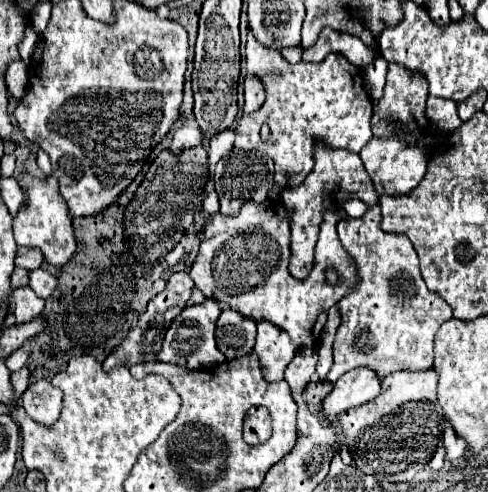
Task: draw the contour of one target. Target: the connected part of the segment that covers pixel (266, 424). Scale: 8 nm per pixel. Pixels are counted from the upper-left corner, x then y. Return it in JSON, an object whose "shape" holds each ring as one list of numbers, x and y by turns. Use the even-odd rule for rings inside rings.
{"shape":[[253,407,243,421,243,439,249,445,265,443,271,437,271,417,265,407]]}

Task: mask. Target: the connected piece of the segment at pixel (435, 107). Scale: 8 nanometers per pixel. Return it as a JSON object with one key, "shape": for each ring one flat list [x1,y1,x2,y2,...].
{"shape":[[431,95,427,101,427,117,437,123,439,129,455,131,461,125,461,119,457,115,457,103,453,99,443,99]]}

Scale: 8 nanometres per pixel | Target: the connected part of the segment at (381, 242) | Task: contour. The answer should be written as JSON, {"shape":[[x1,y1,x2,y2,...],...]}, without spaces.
{"shape":[[373,205,367,209,367,213,359,219,345,217,337,223,337,233,347,249,347,253,353,257,357,267,357,283,349,289,349,293,337,303,341,309,341,325,335,335,333,343,333,367,329,371,329,381,335,383,343,373,357,369,357,367,369,367,377,371,381,377,401,371,401,369,429,369,433,365,433,337,437,329,451,319,451,307,445,303,437,293,431,293,419,273,419,259,413,249,413,243,409,237,401,233,385,233,381,229,381,213,379,205]]}

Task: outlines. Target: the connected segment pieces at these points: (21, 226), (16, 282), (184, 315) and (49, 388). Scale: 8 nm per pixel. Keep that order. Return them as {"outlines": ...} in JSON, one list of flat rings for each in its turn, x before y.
{"outlines":[[[21,171,17,181,25,193,25,201,19,207,19,211,15,215,15,223,13,223,13,233,15,233,17,245,37,247,37,249,41,249,47,263,51,263,55,267,65,265,71,259,71,255,75,253,75,235,73,235,71,215,59,193,57,179,53,175,49,175,45,179,37,179,31,173]],[[15,267,13,275,11,275,11,287,17,289,17,287,25,287,29,283,29,271,21,269,21,267]],[[211,297,199,305,187,305,181,311,181,315,177,315,173,319,173,325,167,329,163,349,157,355,157,359,165,361,165,363,183,365,189,369,211,367,211,365,219,365,221,361,225,361,225,357,219,353,217,345,215,345,215,321,217,321,219,313,221,313,219,301,213,301]],[[37,381,27,387,27,391,21,395,21,405,33,421,39,425,55,425,59,413,61,413,61,401,63,401,63,391,51,381]]]}

